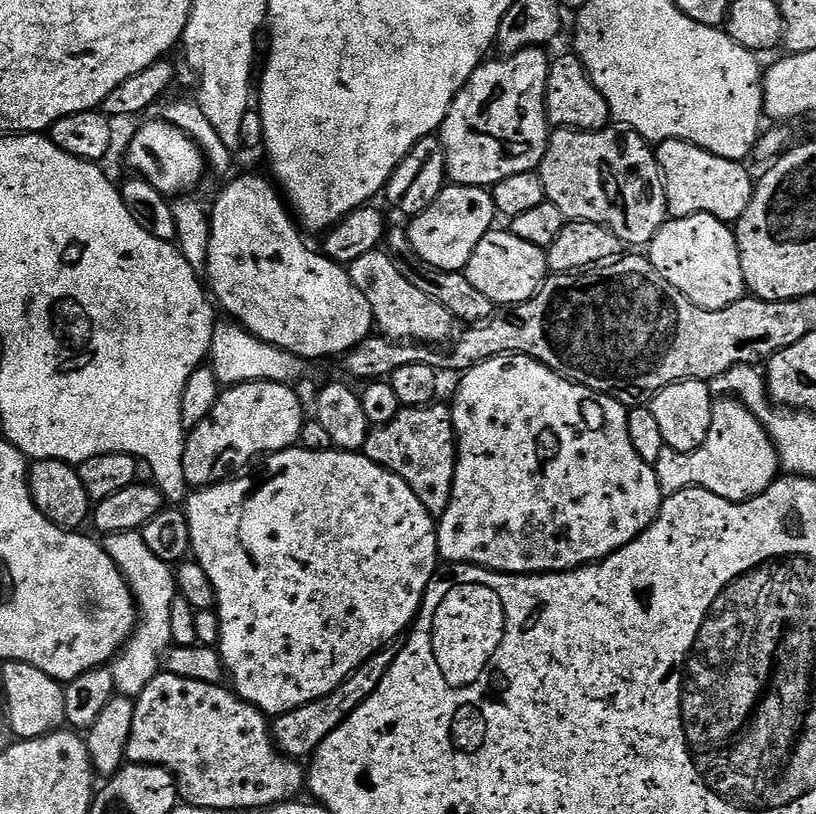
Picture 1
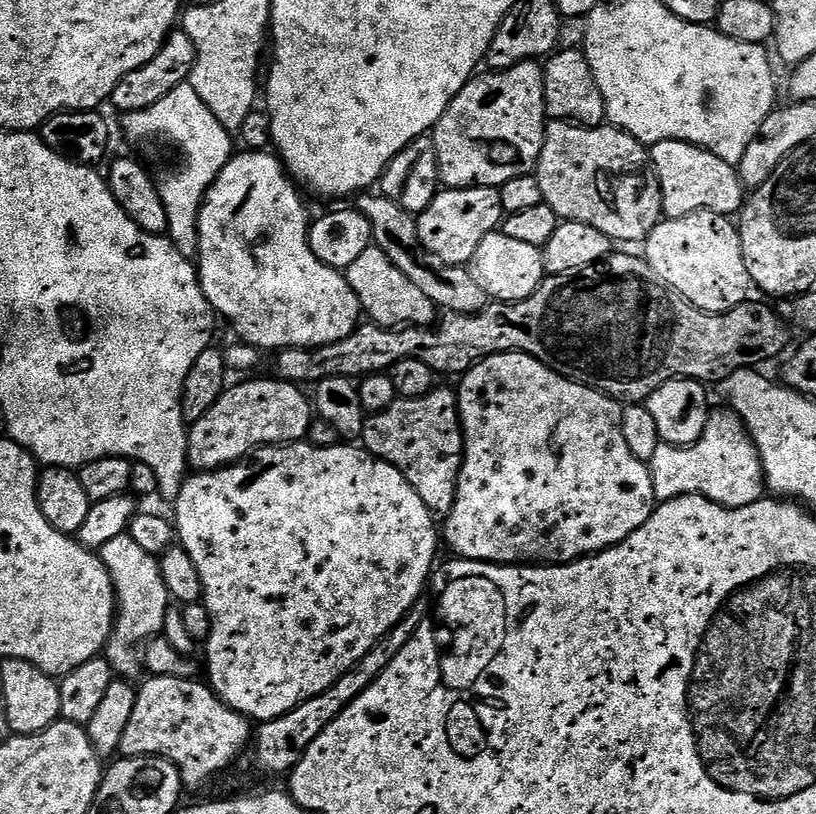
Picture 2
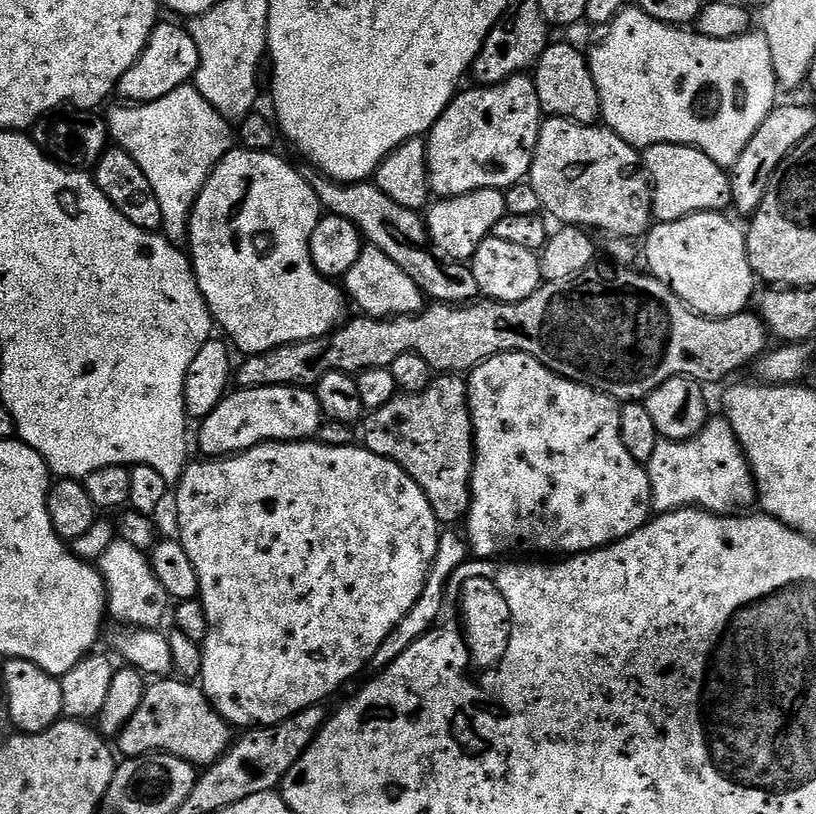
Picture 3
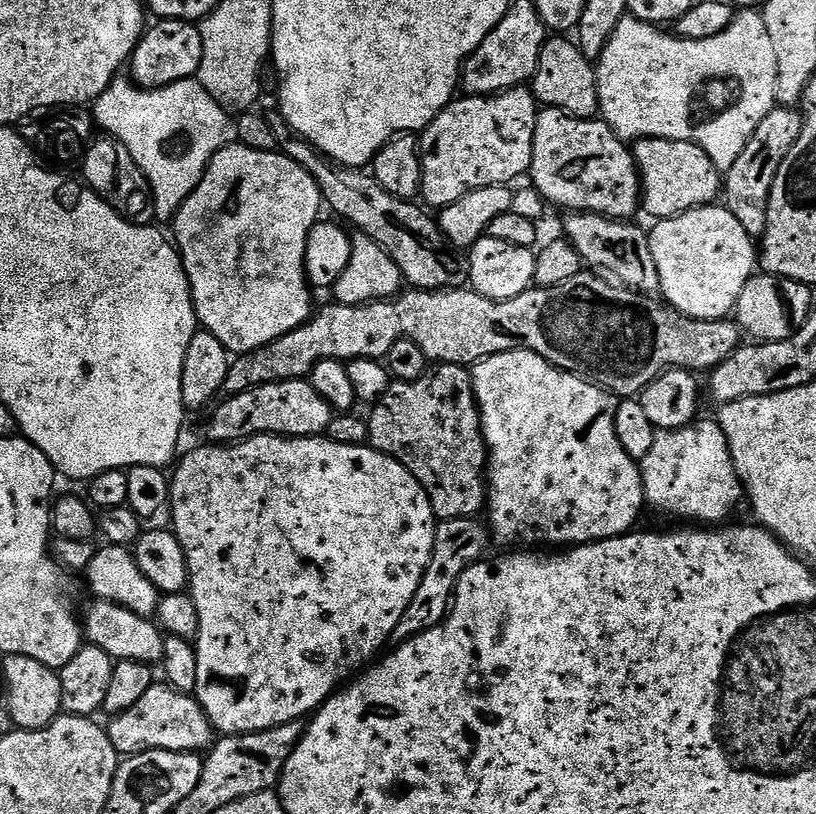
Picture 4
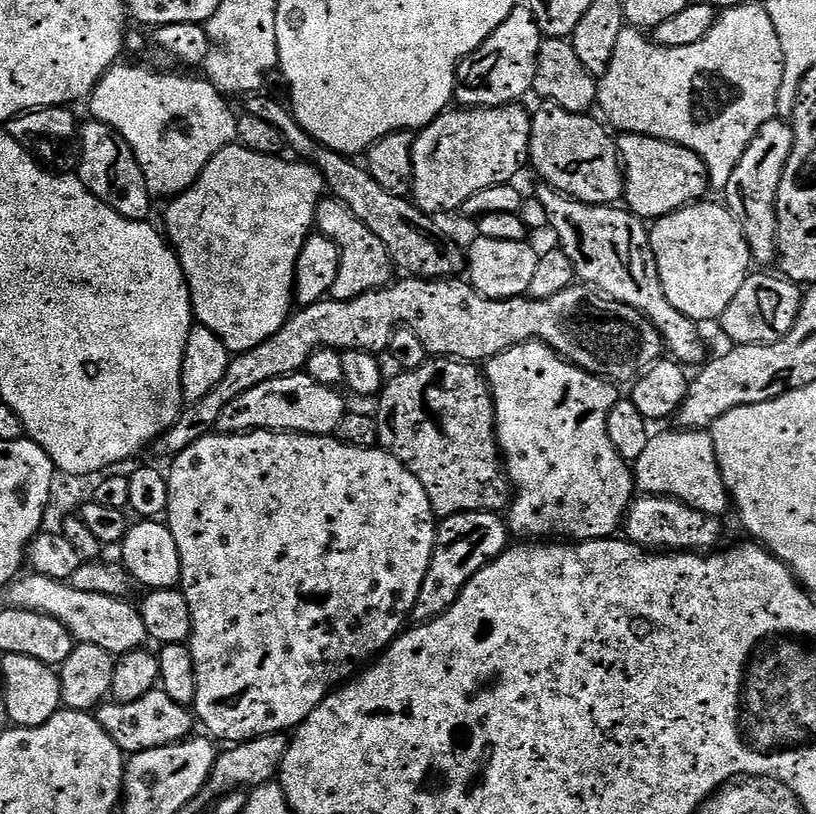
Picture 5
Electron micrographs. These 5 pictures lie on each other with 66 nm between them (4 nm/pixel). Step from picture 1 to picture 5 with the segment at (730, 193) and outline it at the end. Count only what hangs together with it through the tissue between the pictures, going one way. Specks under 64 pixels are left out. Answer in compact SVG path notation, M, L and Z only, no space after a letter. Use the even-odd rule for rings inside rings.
M625 132L616 140L616 151L624 169L623 203L645 222L655 222L687 204L703 201L710 192L708 167L686 146Z

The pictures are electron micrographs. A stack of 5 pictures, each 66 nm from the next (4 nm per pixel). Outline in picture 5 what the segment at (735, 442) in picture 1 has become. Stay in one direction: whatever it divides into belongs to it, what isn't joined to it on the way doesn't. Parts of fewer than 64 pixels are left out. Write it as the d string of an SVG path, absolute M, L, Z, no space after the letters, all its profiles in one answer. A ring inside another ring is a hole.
M703 429L675 431L649 437L645 450L632 466L637 491L643 495L669 496L708 516L721 517L732 499L717 464L711 433Z

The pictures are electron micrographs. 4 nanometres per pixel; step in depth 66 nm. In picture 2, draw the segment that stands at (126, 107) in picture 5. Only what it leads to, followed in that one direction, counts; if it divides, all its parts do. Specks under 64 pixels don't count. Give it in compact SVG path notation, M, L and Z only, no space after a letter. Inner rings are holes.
M191 82L178 85L176 89L170 91L170 94L166 94L160 102L155 102L148 109L123 113L122 120L124 120L124 136L130 143L161 144L162 147L169 148L176 155L176 165L166 169L161 176L155 177L156 188L160 191L162 206L166 206L166 222L168 223L166 235L168 239L176 247L178 254L182 254L182 258L195 261L200 255L198 218L204 205L204 196L210 190L210 186L214 186L218 174L232 161L234 155L233 133L228 132L226 126L222 126L222 122L218 122L218 118L214 118L210 106L206 106L206 102L202 102L202 98L198 98L198 90L194 90Z

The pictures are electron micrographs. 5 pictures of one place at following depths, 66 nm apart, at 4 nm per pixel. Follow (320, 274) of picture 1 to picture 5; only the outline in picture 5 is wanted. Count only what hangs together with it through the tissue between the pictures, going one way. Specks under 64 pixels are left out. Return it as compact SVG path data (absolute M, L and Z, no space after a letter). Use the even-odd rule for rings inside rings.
M239 142L235 144L231 144L229 148L224 148L218 154L214 154L214 158L208 163L206 166L206 170L202 170L202 174L196 179L190 186L181 194L181 196L171 197L167 201L168 209L164 212L164 224L162 223L162 232L166 237L169 244L172 245L173 248L176 249L176 256L180 259L180 265L182 266L182 270L184 271L184 277L186 278L186 282L188 283L188 289L190 290L190 294L192 295L192 311L194 313L195 319L199 321L201 325L205 328L209 328L210 330L214 330L214 334L218 334L218 338L222 338L222 342L226 347L228 347L229 353L235 354L237 352L245 352L246 350L250 350L254 346L258 346L262 342L266 342L266 338L270 338L274 334L278 334L278 330L282 330L282 326L285 322L287 322L290 313L294 308L294 289L296 287L296 267L298 266L298 254L302 250L302 246L306 242L306 238L313 231L314 225L316 223L316 206L320 203L322 197L326 192L326 185L324 183L323 176L320 175L319 172L316 171L315 168L312 167L311 164L307 162L297 162L295 159L292 160L284 160L285 158L281 158L280 156L267 156L266 154L258 154L254 150L250 150L249 148L244 148L240 145Z

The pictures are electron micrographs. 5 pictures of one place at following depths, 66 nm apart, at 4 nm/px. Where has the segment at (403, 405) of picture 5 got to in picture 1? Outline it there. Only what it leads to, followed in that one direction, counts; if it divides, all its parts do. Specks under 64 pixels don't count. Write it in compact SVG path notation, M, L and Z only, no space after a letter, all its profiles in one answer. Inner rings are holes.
M440 403L426 404L423 408L401 407L400 413L390 418L390 422L377 424L369 431L362 449L363 456L370 458L370 462L402 478L402 482L406 482L406 486L418 494L418 502L422 502L422 506L426 506L434 518L440 517L450 502L456 473L456 431L452 425L452 409L447 403Z

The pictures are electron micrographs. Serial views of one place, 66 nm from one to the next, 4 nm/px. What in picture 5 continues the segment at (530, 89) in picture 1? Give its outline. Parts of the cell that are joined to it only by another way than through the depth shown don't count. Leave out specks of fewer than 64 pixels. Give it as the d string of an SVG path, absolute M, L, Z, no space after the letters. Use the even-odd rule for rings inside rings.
M523 103L507 104L506 106L498 106L497 108L466 108L463 106L457 107L457 112L453 110L445 110L431 120L426 127L419 129L418 135L412 142L412 157L414 158L414 182L410 193L411 199L414 201L417 208L421 212L436 214L440 212L452 212L463 209L464 204L474 194L478 194L482 190L486 190L490 186L498 186L499 184L512 184L515 181L515 176L519 174L520 167L529 163L528 147L530 146L530 130L532 129L532 117L529 109L524 109Z

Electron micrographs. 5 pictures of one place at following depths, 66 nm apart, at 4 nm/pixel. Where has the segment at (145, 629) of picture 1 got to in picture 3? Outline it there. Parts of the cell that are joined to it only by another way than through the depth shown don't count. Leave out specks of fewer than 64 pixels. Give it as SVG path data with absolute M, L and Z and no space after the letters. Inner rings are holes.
M114 542L106 546L102 559L98 564L98 571L104 578L104 585L108 591L110 612L114 617L120 616L119 623L124 626L156 626L160 616L169 615L170 597L166 589L152 574L152 561L145 553L136 552L134 546L123 542Z

